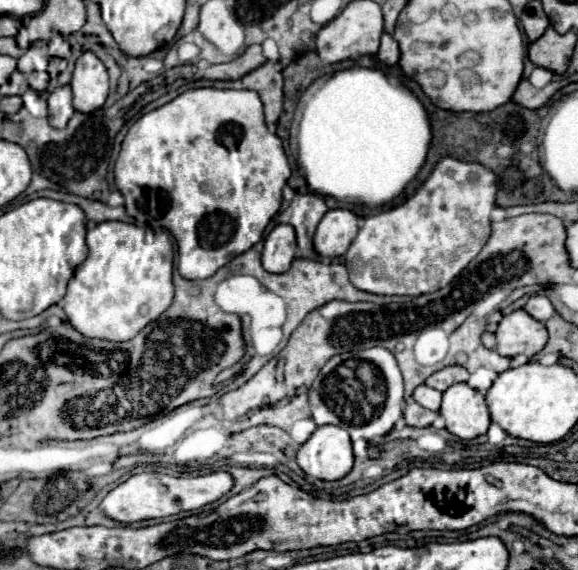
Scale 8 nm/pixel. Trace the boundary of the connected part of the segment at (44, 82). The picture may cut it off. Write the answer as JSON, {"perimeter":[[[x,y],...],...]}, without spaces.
{"perimeter":[[[46,71],[41,72],[32,72],[32,74],[28,74],[26,76],[26,80],[28,80],[28,84],[34,88],[34,90],[38,90],[38,92],[47,91],[47,87],[49,85],[50,76]]]}

